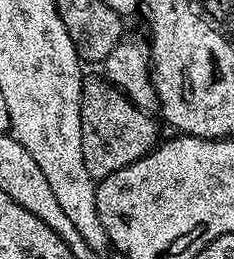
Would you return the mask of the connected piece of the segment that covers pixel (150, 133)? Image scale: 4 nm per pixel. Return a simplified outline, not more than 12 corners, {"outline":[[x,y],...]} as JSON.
{"outline":[[100,75],[81,85],[95,182],[159,143],[157,124]]}

